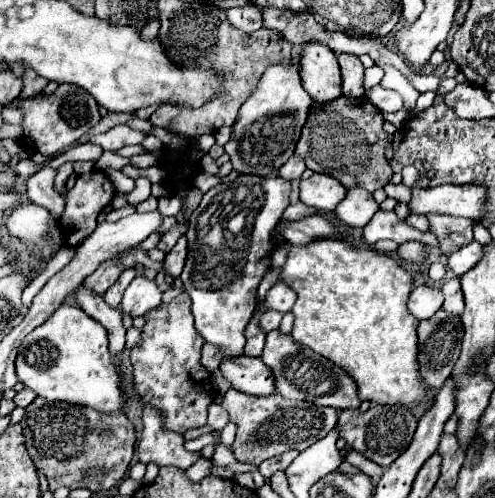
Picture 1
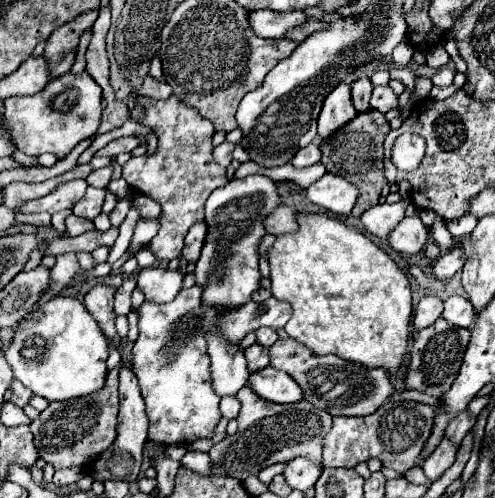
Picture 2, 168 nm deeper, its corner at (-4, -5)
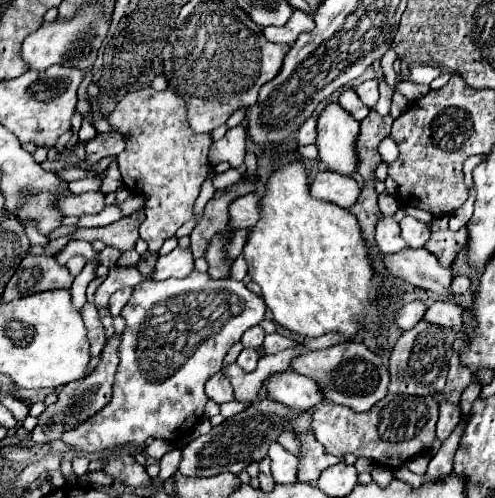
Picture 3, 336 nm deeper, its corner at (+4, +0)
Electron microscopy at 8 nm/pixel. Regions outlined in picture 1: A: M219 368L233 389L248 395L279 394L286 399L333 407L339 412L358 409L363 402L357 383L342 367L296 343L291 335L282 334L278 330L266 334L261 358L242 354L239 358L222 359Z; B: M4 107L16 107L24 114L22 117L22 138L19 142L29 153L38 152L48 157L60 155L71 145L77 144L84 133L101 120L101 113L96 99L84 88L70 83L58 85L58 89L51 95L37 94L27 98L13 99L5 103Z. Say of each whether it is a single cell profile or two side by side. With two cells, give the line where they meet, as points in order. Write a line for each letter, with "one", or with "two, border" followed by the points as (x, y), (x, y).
A: two, border (261, 357), (261, 360), (274, 375), (274, 386), (277, 393)
B: one

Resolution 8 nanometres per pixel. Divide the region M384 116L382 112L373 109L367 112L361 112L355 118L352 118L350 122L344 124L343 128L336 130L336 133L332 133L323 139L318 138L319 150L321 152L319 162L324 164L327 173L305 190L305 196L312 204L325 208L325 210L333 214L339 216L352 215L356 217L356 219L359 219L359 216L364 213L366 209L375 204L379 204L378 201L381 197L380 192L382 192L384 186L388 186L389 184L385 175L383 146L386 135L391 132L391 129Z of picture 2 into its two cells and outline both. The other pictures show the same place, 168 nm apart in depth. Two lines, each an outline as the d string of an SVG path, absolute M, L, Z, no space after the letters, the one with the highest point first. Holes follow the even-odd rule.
M377 110L359 113L343 128L336 130L328 137L318 138L321 159L327 173L340 176L358 188L359 196L352 208L351 215L359 219L364 211L375 204L379 204L382 188L388 186L384 166L384 142L386 135L391 132L390 125L384 114Z
M326 173L305 190L305 196L315 206L325 208L339 216L351 215L359 196L355 184L340 176Z

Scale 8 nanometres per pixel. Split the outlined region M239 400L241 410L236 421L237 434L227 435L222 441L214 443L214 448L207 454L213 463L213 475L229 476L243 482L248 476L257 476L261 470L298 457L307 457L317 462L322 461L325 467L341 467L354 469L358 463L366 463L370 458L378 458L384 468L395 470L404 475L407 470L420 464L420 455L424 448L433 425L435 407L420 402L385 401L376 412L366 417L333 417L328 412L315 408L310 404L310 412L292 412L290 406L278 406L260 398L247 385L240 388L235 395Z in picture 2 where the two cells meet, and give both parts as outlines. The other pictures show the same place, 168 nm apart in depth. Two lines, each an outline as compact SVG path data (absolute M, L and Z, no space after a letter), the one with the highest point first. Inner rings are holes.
M247 385L240 388L235 395L239 400L241 410L239 411L236 421L238 423L237 434L227 435L222 441L214 443L214 448L210 449L207 454L213 463L213 475L229 476L243 482L248 476L257 476L261 470L277 464L278 462L290 461L298 457L307 457L317 462L323 459L323 440L328 435L329 429L333 424L333 416L315 408L310 404L310 412L292 412L290 406L278 406L260 398Z
M385 401L376 412L366 417L333 417L333 424L323 440L325 467L354 469L358 463L378 458L384 468L404 475L407 470L420 464L420 455L433 425L435 407L420 402Z

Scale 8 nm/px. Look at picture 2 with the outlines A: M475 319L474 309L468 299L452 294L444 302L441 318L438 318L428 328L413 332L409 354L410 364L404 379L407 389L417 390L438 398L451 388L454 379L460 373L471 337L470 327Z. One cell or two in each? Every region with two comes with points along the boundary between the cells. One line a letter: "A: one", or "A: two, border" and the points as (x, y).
A: two, border (441, 317), (454, 325), (469, 328)

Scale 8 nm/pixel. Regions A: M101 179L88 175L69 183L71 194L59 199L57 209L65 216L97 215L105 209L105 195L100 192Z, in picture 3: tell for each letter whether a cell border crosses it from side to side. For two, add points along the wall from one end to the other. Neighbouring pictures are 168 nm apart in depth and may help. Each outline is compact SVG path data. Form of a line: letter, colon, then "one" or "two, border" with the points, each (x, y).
A: two, border (98, 190), (84, 192), (71, 194)

